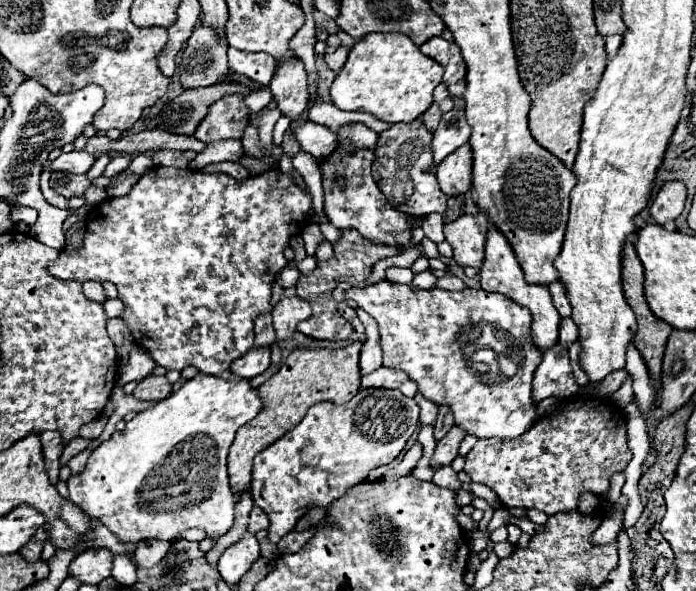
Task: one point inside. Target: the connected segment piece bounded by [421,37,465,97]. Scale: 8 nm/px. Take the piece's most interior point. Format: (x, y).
(448, 54)

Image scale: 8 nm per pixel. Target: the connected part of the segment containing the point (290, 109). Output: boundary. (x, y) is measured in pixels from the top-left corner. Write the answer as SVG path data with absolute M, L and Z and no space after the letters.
M297 57L291 59L291 63L277 63L277 71L269 87L281 115L289 117L291 123L301 119L303 111L309 105L309 93L307 73Z

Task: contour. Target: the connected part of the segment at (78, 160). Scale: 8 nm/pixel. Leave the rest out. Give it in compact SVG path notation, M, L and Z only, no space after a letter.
M71 151L71 153L61 153L59 159L55 159L53 163L45 163L51 165L53 171L73 171L73 173L87 173L95 163L95 157L87 151Z

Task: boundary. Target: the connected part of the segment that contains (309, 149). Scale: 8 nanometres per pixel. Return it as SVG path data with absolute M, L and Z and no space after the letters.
M303 123L301 127L293 129L293 137L299 141L305 153L311 153L315 159L325 159L331 151L337 149L337 137L323 125L317 123Z

